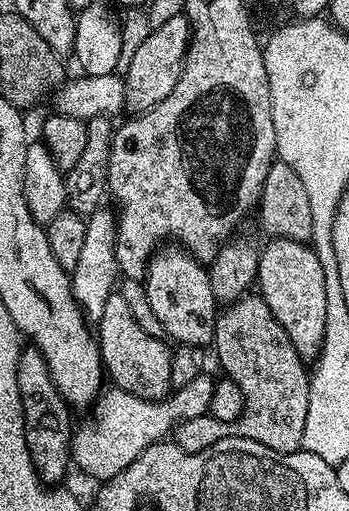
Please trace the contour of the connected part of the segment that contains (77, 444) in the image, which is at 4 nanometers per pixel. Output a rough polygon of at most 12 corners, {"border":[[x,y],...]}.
{"border":[[203,370],[165,400],[111,387],[73,429],[75,469],[111,480],[210,411]]}

